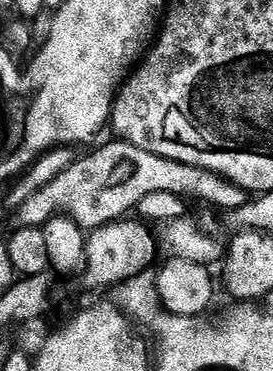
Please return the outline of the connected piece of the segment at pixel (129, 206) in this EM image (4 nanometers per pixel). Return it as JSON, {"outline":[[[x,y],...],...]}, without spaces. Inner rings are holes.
{"outline":[[[114,138],[111,144],[95,150],[91,156],[79,155],[73,164],[63,167],[41,188],[31,191],[30,197],[18,208],[17,227],[41,228],[57,216],[73,216],[83,230],[103,228],[129,217],[148,194],[167,191],[183,198],[200,198],[222,210],[233,212],[250,201],[250,194],[224,179],[217,172],[169,160],[140,150],[125,138]]]}

